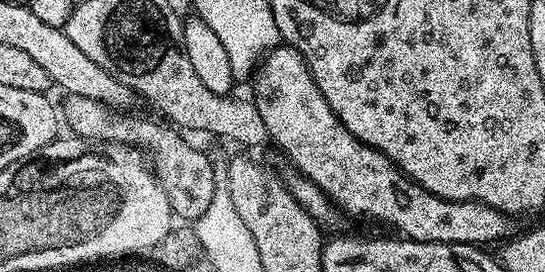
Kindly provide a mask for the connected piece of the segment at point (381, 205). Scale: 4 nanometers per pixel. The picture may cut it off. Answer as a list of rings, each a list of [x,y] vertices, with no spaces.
[[[280,43],[259,62],[254,74],[253,82],[255,81],[255,95],[253,95],[253,102],[258,111],[261,111],[262,122],[265,123],[269,138],[272,142],[276,141],[279,144],[279,149],[296,165],[298,172],[302,176],[307,177],[313,183],[317,183],[317,187],[321,187],[321,191],[327,196],[328,201],[339,205],[351,217],[372,217],[375,221],[384,221],[387,225],[392,225],[396,234],[402,235],[409,241],[444,241],[445,243],[461,243],[462,245],[478,245],[480,247],[490,246],[490,241],[494,243],[502,242],[504,239],[510,238],[516,232],[515,225],[510,216],[501,211],[497,211],[488,205],[482,205],[479,201],[446,201],[437,195],[433,195],[429,191],[425,191],[425,187],[421,187],[418,183],[411,180],[406,173],[399,170],[398,165],[389,160],[384,153],[377,151],[373,147],[369,147],[365,143],[361,143],[361,139],[357,139],[352,133],[347,130],[345,123],[341,123],[341,119],[337,119],[337,115],[333,111],[333,107],[329,107],[329,103],[325,103],[325,95],[317,87],[317,83],[311,74],[311,68],[307,66],[307,61],[303,58],[293,46]]]

